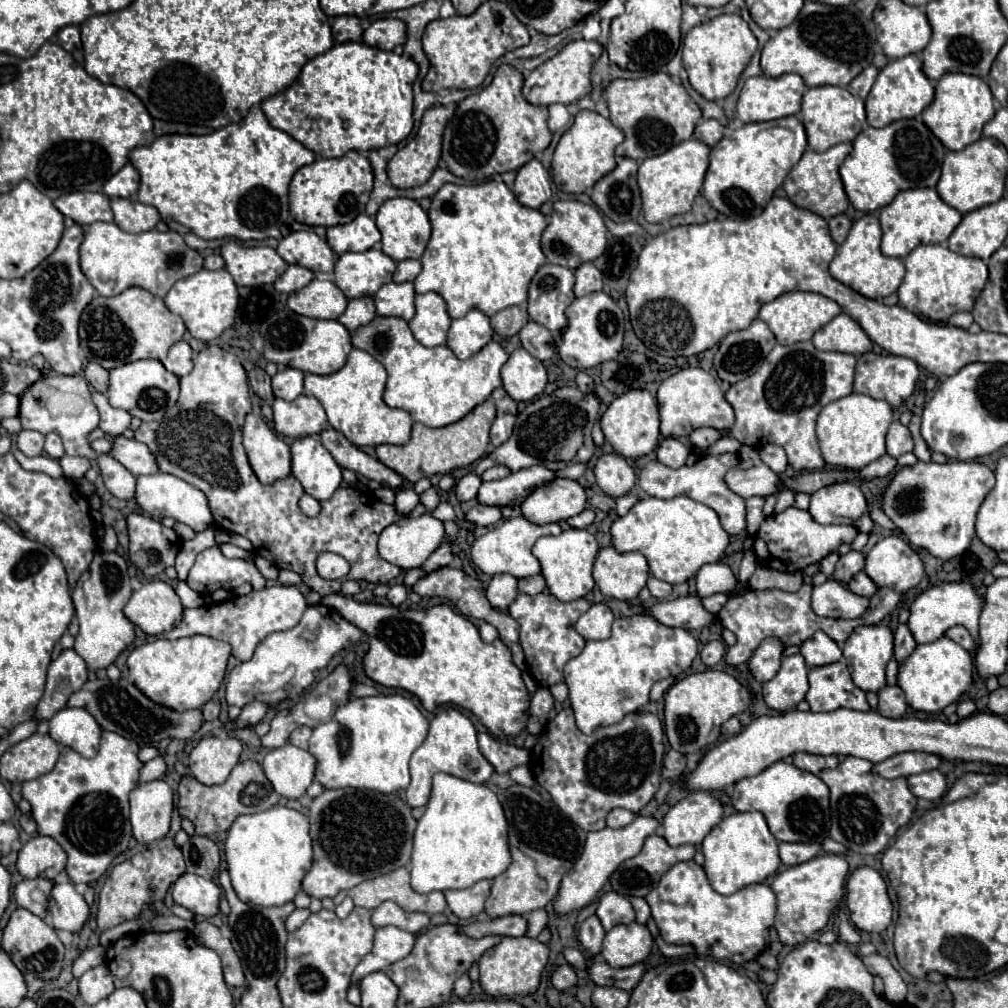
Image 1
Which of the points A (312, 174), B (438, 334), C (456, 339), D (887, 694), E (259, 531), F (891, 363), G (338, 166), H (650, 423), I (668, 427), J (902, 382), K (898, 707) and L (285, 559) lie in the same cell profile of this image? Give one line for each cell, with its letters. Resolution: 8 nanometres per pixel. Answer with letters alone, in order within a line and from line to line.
A G
B
C
D K
E L
F J
H
I

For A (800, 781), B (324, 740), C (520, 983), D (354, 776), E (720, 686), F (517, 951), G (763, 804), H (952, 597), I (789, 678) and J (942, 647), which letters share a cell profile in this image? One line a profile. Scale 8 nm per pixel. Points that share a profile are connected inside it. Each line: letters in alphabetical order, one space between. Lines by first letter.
A G
B D
C F
E
H
I
J

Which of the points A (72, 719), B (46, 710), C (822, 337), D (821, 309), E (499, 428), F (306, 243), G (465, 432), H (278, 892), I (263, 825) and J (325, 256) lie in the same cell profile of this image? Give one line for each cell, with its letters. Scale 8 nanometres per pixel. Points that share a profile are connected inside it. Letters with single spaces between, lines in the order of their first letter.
A
B
C
D
E
F J
G
H I

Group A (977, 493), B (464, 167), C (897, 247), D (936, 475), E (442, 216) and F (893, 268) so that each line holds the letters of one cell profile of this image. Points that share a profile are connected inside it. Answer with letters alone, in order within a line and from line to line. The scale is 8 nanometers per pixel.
A D
B
C
E
F

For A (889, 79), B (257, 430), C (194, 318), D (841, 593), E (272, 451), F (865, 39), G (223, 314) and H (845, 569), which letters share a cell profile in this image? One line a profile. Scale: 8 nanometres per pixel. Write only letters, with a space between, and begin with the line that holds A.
A
B E
C G
D
F
H

